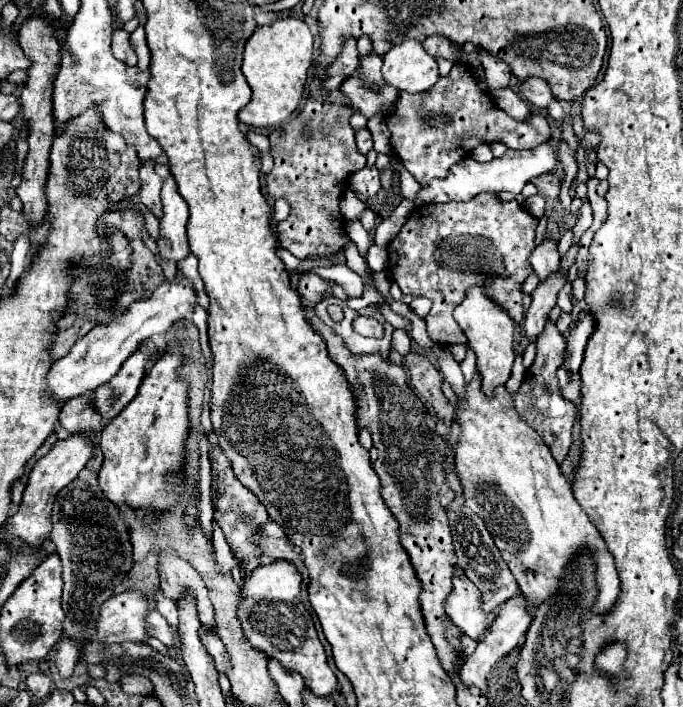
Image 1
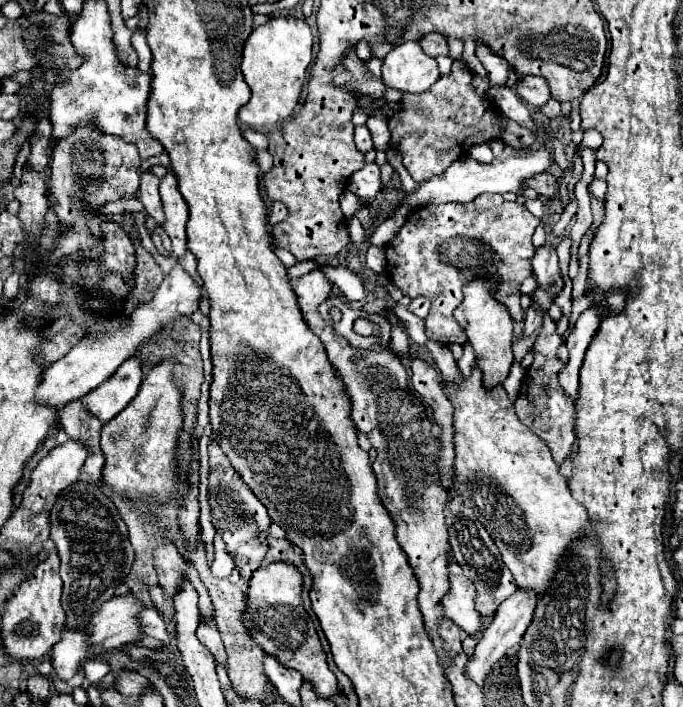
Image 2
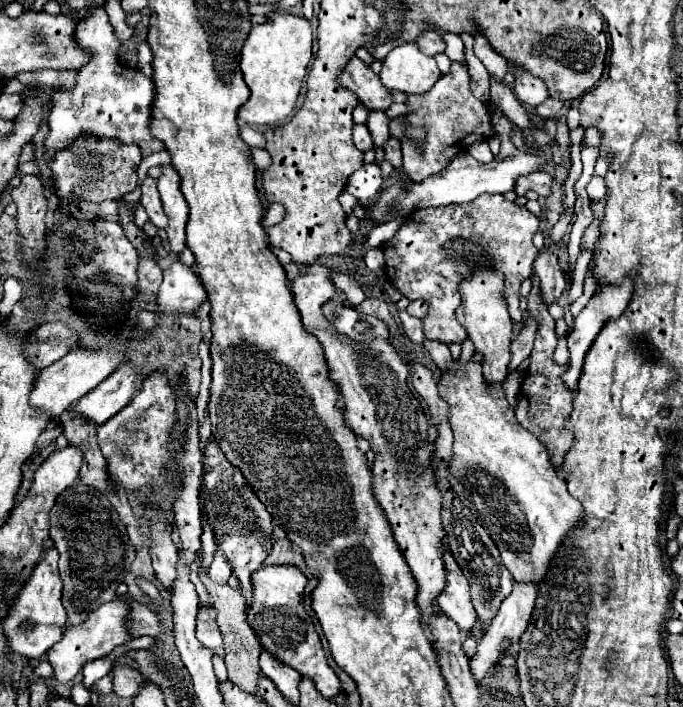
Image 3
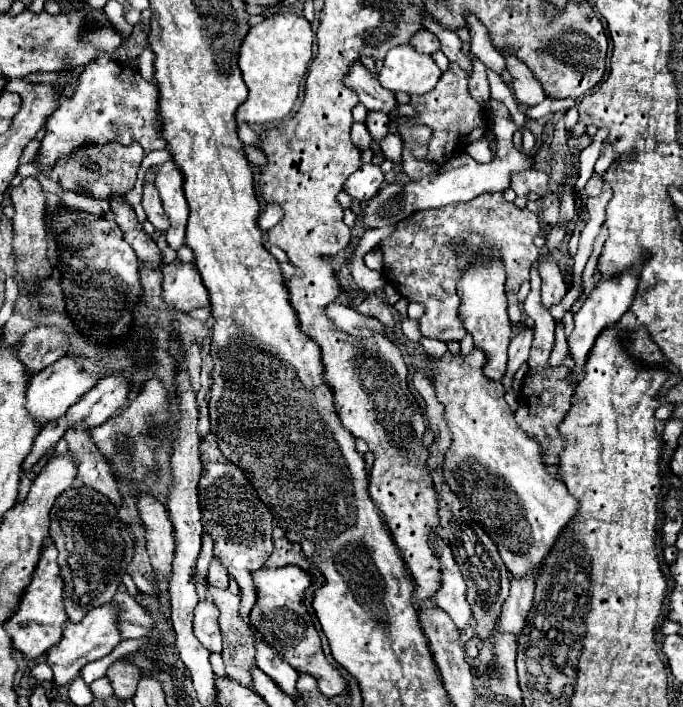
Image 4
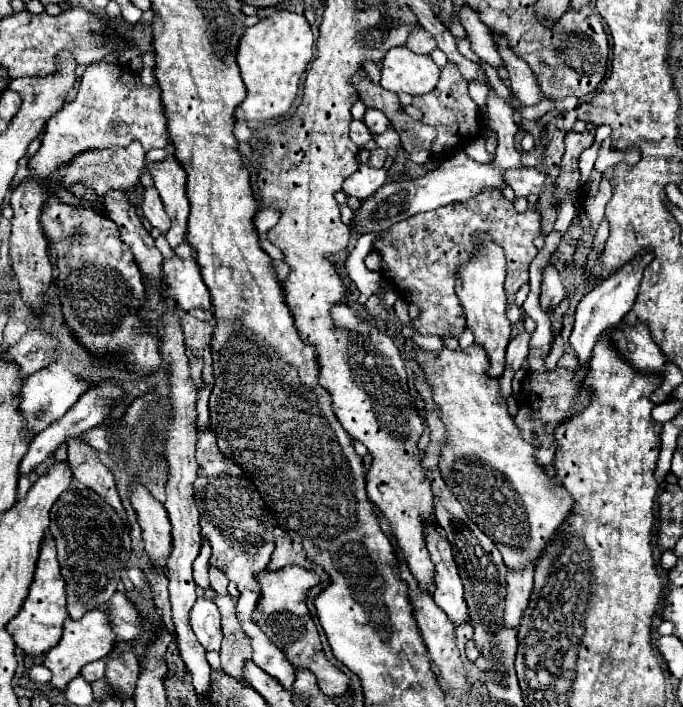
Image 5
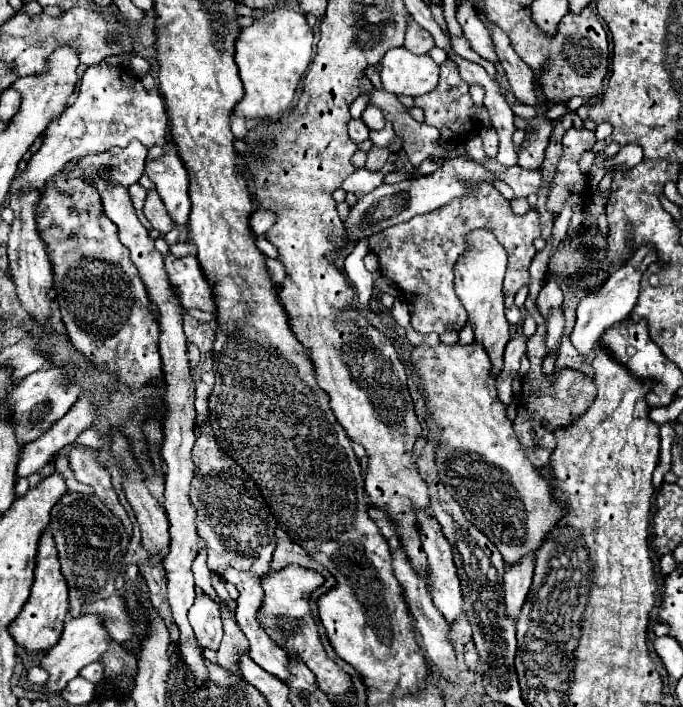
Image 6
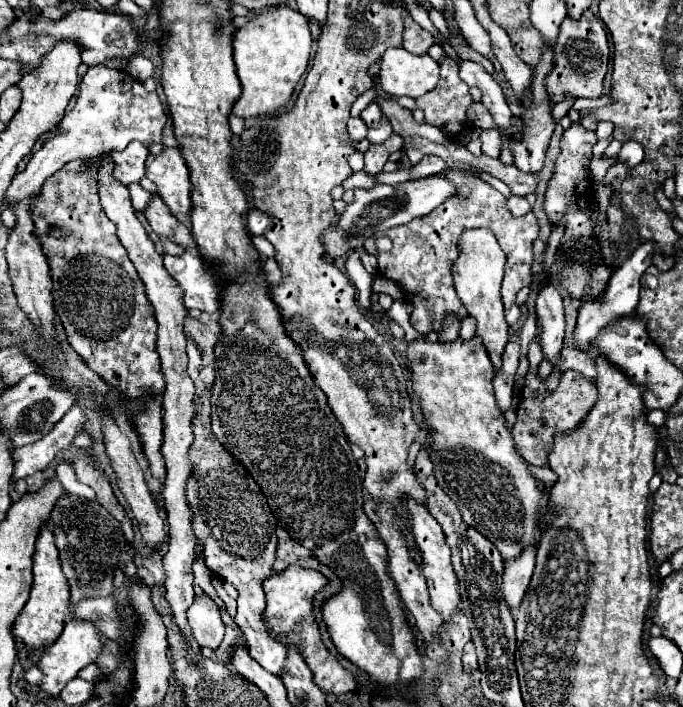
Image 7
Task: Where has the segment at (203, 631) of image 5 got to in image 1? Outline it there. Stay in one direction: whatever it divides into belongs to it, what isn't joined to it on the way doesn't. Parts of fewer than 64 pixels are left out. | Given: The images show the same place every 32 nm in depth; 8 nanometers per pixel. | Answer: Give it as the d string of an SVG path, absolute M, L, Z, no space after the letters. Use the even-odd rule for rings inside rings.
M200 628L200 640L206 646L206 650L210 652L210 656L214 658L216 670L220 674L226 674L228 672L228 652L226 652L226 646L222 644L222 640L218 638L218 634L206 632L206 630Z

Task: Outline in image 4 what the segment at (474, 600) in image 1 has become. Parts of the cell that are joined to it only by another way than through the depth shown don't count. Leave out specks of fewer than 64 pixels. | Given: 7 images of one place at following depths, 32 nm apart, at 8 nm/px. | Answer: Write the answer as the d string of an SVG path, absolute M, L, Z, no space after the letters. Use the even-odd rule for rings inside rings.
M438 540L434 548L440 552L440 570L442 570L442 588L436 592L436 604L454 620L456 626L466 628L474 624L472 608L466 600L466 582L460 574L460 568L454 562L452 550L446 540Z

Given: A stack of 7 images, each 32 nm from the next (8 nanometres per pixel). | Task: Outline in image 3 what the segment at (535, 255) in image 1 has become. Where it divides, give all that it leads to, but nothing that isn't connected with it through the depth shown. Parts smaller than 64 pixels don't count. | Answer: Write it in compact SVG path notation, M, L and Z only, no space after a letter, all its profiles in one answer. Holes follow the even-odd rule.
M544 248L538 252L534 260L534 272L540 278L540 288L544 294L544 302L556 302L556 298L564 292L566 280L558 266L558 256L550 248Z

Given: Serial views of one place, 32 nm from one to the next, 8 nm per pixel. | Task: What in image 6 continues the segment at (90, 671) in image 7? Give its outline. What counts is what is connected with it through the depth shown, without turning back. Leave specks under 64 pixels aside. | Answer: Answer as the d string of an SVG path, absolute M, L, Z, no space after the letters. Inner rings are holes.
M96 661L85 666L79 675L92 683L98 683L104 678L103 667Z

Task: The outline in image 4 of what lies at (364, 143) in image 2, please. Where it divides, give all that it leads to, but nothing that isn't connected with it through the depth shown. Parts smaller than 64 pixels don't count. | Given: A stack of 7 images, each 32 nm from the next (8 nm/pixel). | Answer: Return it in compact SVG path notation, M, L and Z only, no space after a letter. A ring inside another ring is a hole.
M358 122L352 124L352 142L358 146L358 150L368 150L370 148L372 136L368 134L368 128L364 124L358 124Z

